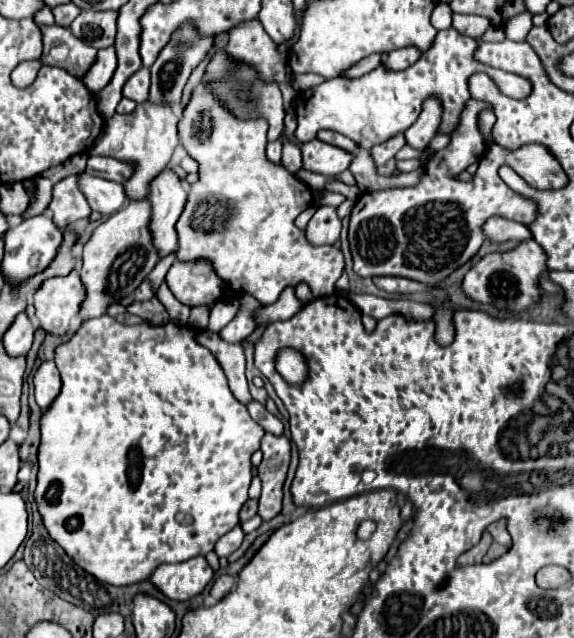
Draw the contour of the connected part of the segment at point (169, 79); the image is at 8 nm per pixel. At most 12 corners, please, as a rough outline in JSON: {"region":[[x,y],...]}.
{"region":[[178,31],[152,71],[150,103],[178,105],[212,37]]}

